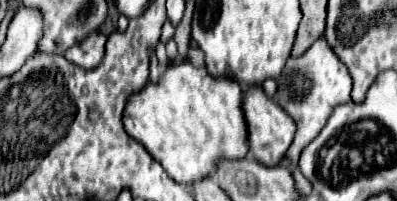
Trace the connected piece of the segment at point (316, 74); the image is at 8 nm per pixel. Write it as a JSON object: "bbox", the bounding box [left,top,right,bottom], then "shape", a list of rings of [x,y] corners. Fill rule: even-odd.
{"bbox":[276,37,352,161],"shape":[[[320,37],[310,45],[310,49],[304,55],[290,57],[282,69],[282,75],[276,81],[278,81],[276,101],[296,123],[296,135],[286,153],[286,159],[298,161],[302,147],[306,147],[306,143],[310,143],[310,139],[318,135],[318,131],[330,117],[330,111],[334,111],[336,105],[350,101],[352,77],[348,67],[338,59],[338,55],[328,45],[328,41]]]}

